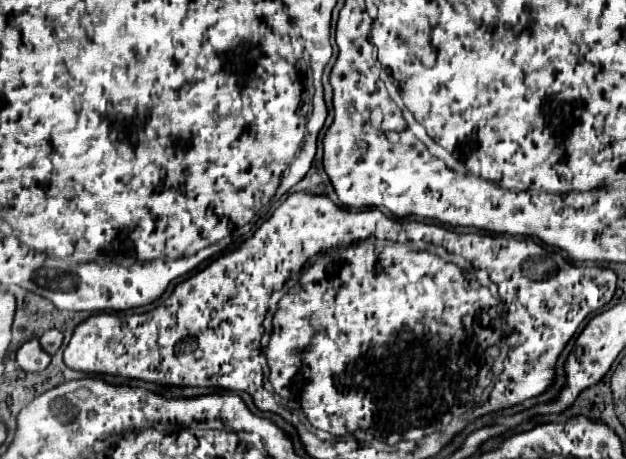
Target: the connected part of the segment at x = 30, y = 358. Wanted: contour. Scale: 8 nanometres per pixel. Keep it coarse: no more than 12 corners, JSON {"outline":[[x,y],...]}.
{"outline":[[28,340],[16,354],[26,372],[42,372],[52,356],[38,340]]}

